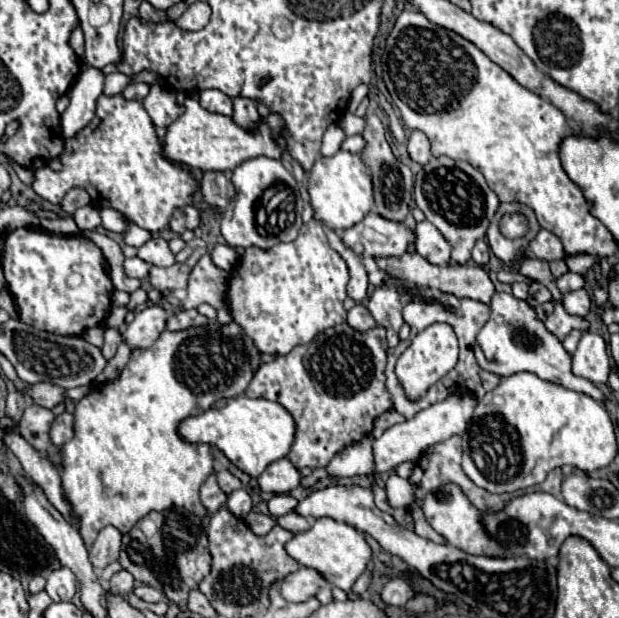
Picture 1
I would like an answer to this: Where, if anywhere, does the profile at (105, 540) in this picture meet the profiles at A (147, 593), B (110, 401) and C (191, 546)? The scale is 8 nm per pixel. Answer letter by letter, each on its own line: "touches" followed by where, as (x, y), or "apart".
A: apart
B: touches (103, 528)
C: touches (120, 547)

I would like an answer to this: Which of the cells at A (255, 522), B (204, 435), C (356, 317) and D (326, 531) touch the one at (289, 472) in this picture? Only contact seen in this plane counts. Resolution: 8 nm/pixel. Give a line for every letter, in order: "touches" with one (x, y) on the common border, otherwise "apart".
A: apart
B: touches (268, 465)
C: apart
D: apart

